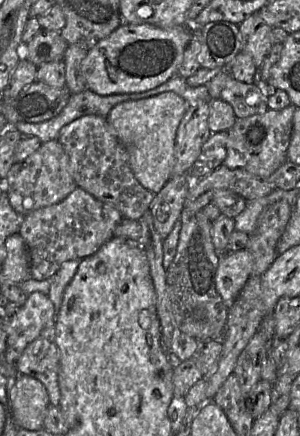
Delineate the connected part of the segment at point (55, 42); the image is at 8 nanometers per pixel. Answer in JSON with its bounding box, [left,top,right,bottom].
[27,28,67,67]

